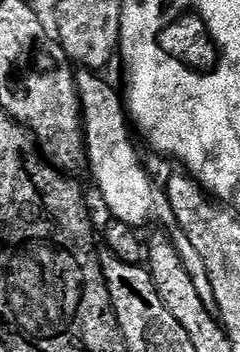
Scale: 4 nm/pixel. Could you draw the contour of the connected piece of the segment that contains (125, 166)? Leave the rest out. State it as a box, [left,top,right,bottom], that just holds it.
[77,70,217,313]

